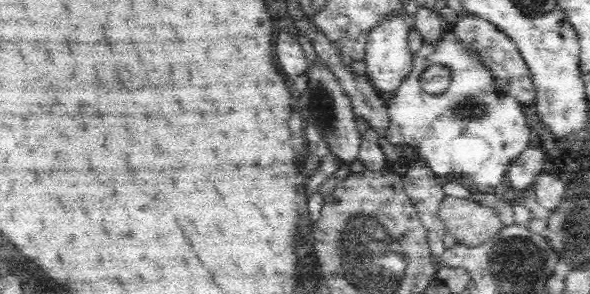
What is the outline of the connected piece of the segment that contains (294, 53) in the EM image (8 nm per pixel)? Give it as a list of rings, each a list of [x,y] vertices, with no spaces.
[[[284,31],[278,33],[278,37],[276,37],[276,57],[278,57],[280,69],[286,75],[297,77],[308,70],[308,58],[306,58],[300,43]]]

